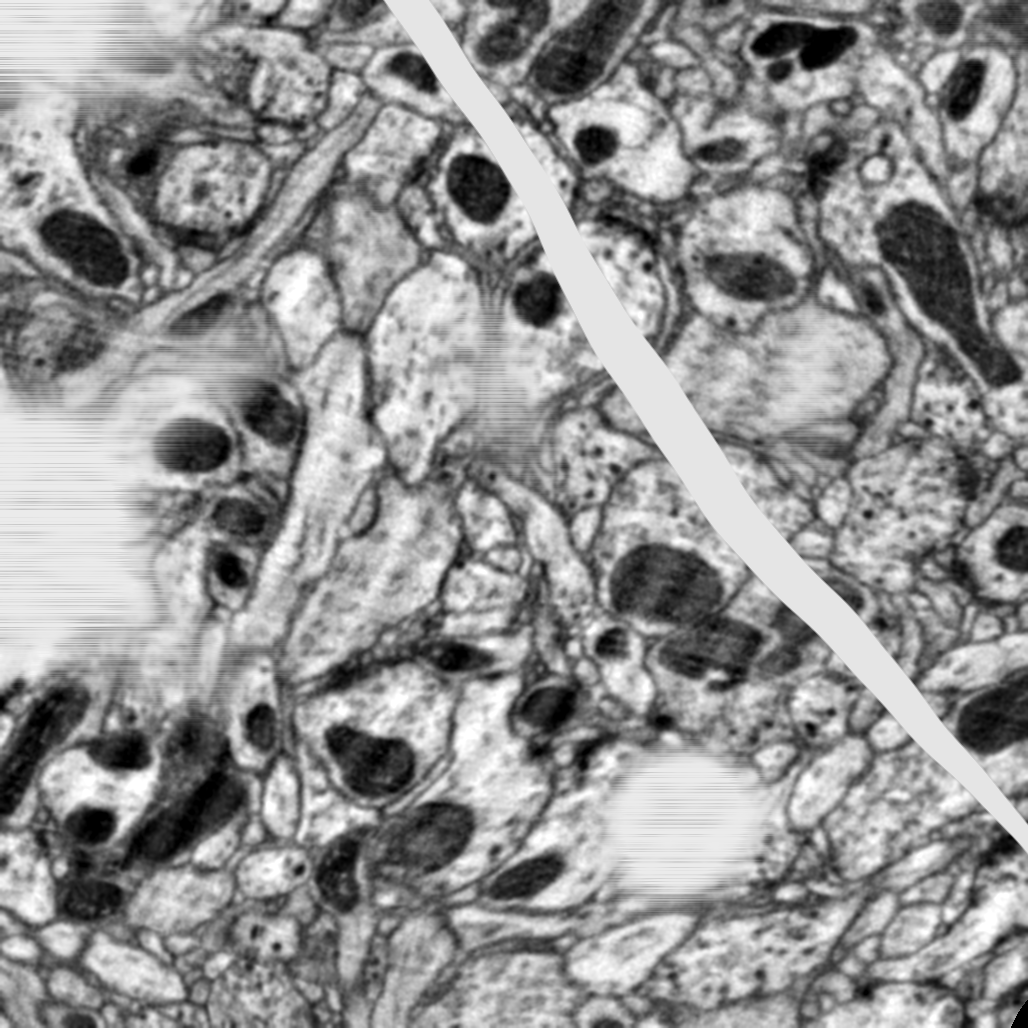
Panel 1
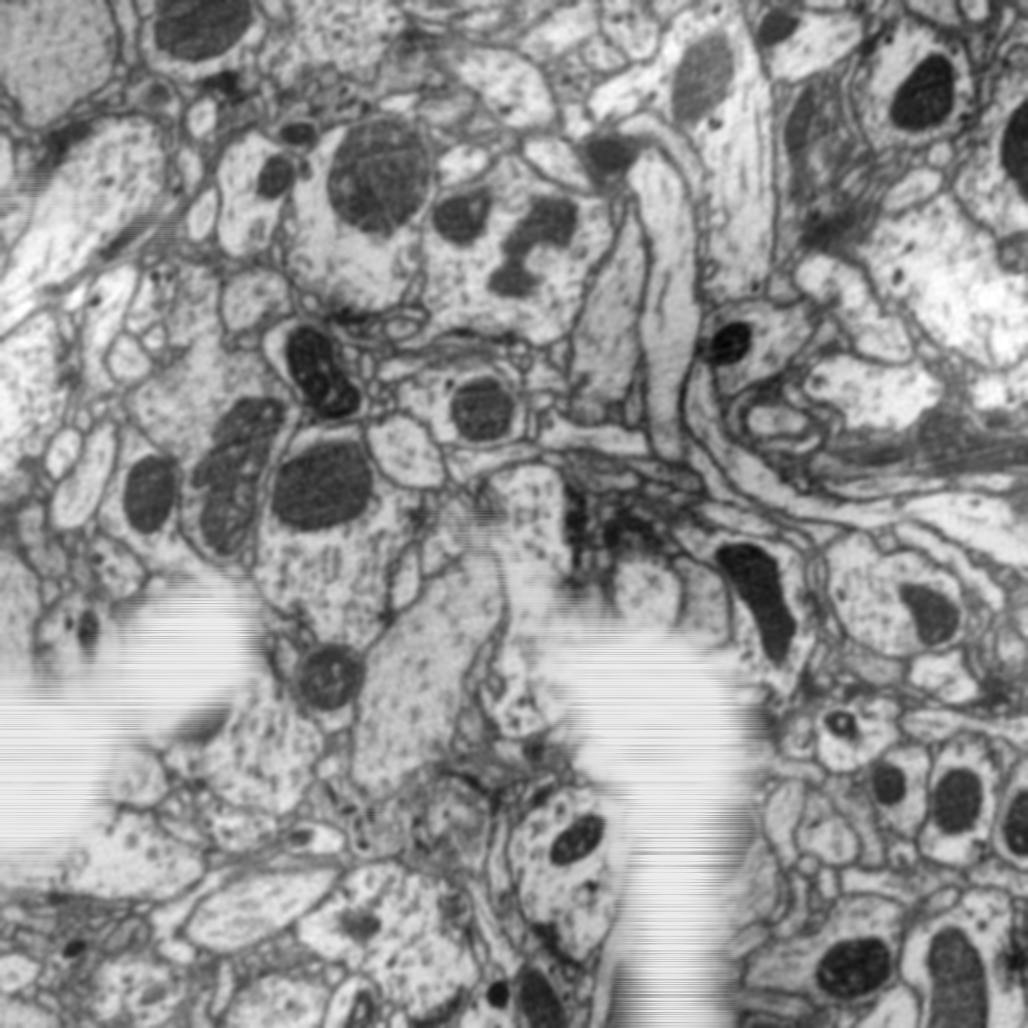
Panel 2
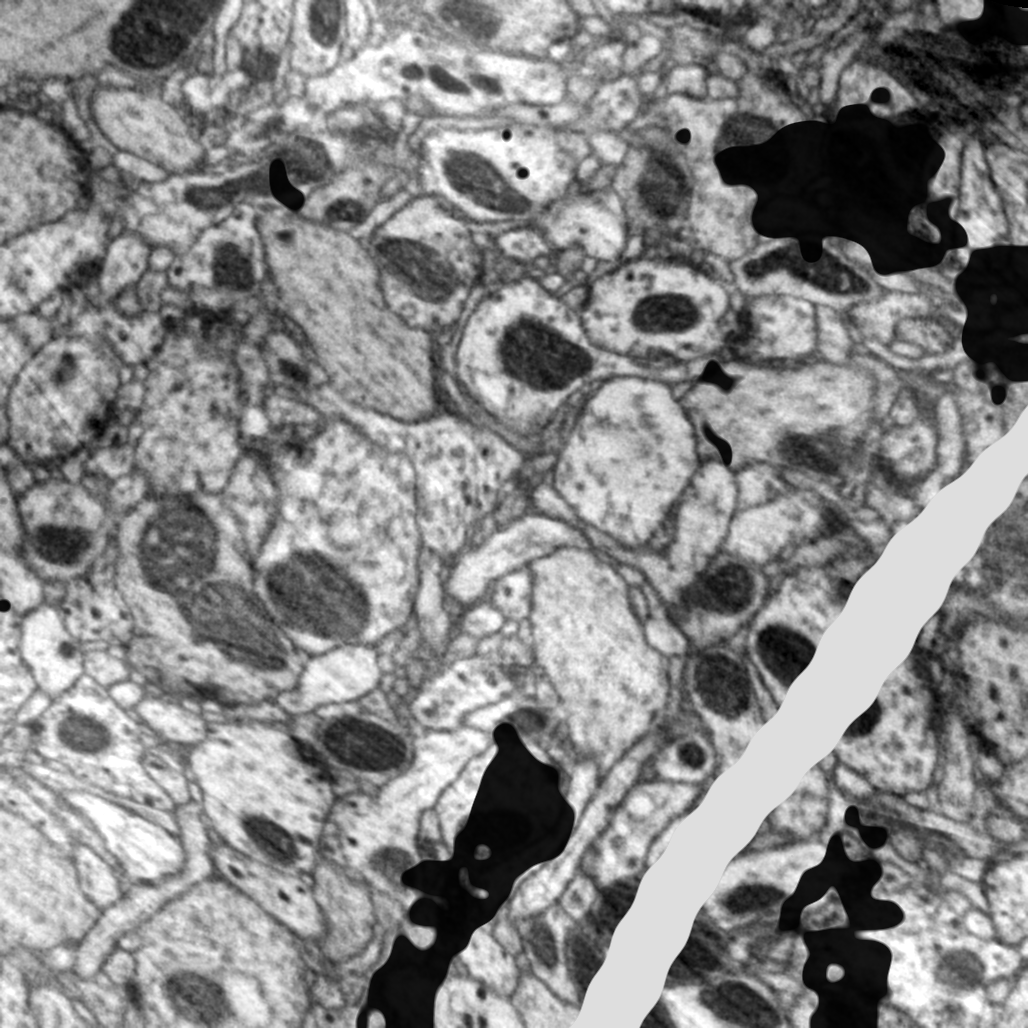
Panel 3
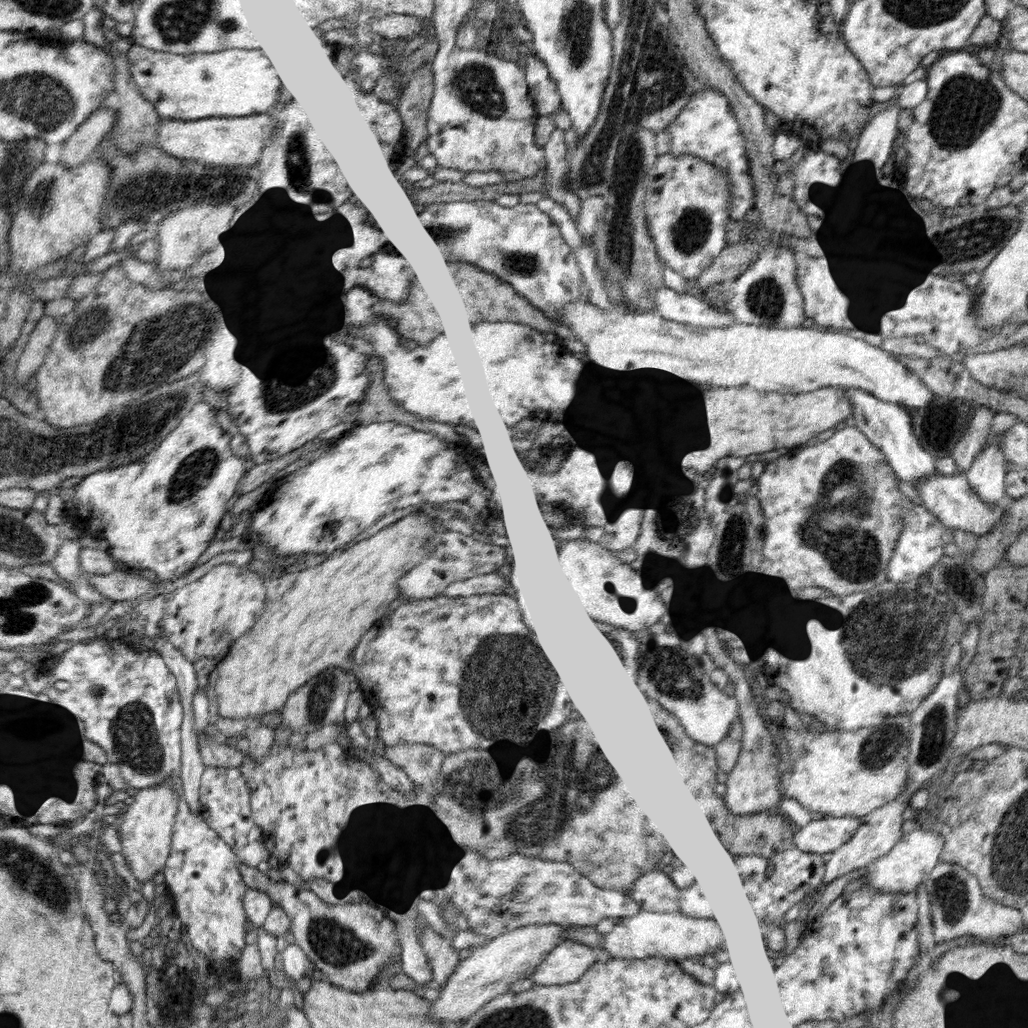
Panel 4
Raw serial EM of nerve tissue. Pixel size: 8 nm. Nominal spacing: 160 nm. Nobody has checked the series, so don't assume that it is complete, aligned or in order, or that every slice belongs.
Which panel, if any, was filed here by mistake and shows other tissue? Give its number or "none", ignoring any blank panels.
none

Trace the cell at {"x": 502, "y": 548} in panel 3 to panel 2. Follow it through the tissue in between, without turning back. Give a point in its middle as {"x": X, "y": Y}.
{"x": 401, "y": 447}

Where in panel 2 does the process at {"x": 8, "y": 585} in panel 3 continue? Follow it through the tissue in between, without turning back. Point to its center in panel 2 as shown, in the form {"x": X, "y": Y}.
{"x": 64, "y": 449}

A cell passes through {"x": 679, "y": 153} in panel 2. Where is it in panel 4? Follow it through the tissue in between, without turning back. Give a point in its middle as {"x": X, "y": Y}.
{"x": 977, "y": 431}

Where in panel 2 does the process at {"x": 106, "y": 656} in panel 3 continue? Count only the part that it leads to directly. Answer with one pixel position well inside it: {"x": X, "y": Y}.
{"x": 126, "y": 361}

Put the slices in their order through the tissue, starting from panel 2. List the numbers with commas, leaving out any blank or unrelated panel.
2, 4, 1, 3

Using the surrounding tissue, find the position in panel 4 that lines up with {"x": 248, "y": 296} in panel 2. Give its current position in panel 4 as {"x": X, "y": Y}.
{"x": 771, "y": 771}

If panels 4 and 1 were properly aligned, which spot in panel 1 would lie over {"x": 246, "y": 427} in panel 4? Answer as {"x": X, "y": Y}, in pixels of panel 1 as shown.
{"x": 548, "y": 161}

